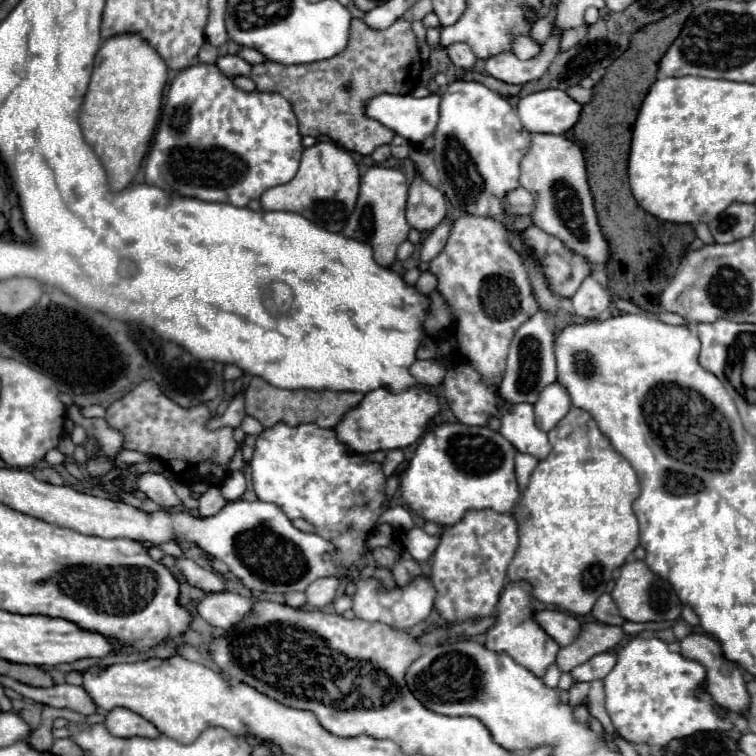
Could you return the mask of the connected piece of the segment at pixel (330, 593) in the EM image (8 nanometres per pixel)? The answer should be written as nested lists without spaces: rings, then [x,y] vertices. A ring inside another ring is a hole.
[[[318,578],[316,582],[312,582],[312,586],[306,588],[306,604],[312,608],[324,608],[336,598],[340,584],[342,582],[338,578]]]

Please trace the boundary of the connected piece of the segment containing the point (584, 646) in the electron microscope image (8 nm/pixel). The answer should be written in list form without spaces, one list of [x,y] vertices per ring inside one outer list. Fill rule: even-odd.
[[[586,622],[582,624],[578,638],[558,652],[556,666],[560,668],[560,672],[570,672],[574,666],[588,662],[592,656],[616,648],[622,636],[624,632],[620,626]]]

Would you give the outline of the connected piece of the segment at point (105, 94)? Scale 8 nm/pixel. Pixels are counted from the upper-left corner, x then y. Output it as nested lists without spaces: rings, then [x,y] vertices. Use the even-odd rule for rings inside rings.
[[[136,34],[108,38],[96,54],[92,80],[80,112],[80,126],[84,140],[94,146],[102,166],[106,168],[112,192],[130,186],[140,168],[160,116],[166,78],[168,68],[164,60]]]

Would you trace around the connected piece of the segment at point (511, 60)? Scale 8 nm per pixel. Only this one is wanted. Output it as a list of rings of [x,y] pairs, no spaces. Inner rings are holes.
[[[554,30],[548,36],[544,50],[538,54],[538,58],[532,58],[528,62],[518,60],[514,54],[492,56],[486,60],[486,72],[506,84],[526,84],[530,80],[536,80],[544,74],[544,70],[548,68],[548,62],[552,62],[552,58],[556,56],[560,48],[560,38],[562,34]]]

